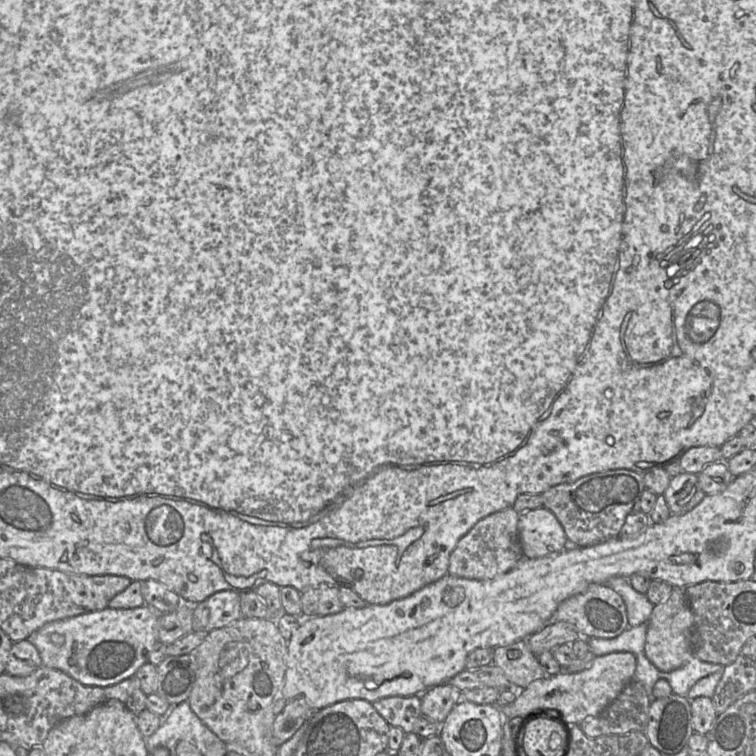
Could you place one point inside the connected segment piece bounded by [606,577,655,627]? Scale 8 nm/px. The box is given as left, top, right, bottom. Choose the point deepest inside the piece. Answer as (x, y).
(638, 607)

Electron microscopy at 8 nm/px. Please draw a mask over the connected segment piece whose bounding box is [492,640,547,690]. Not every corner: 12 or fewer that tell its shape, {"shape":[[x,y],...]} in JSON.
{"shape":[[524,640],[495,647],[492,664],[517,690],[547,675]]}

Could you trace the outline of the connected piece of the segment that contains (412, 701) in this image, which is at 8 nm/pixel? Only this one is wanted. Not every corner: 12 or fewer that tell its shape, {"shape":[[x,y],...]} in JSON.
{"shape":[[419,695],[372,704],[390,726],[413,732],[422,715]]}

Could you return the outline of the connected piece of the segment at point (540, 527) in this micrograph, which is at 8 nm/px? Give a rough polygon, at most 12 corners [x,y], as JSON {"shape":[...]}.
{"shape":[[544,507],[520,513],[524,558],[566,549],[561,523]]}

